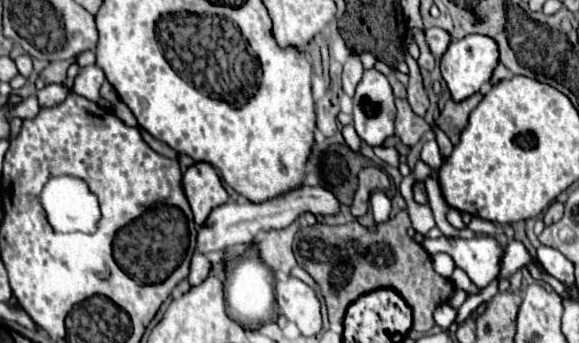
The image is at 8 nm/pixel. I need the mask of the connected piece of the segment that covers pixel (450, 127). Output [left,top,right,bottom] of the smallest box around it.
[436,94,482,144]

